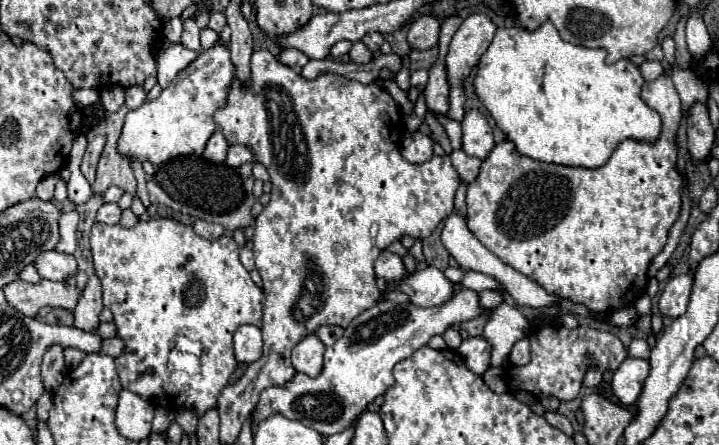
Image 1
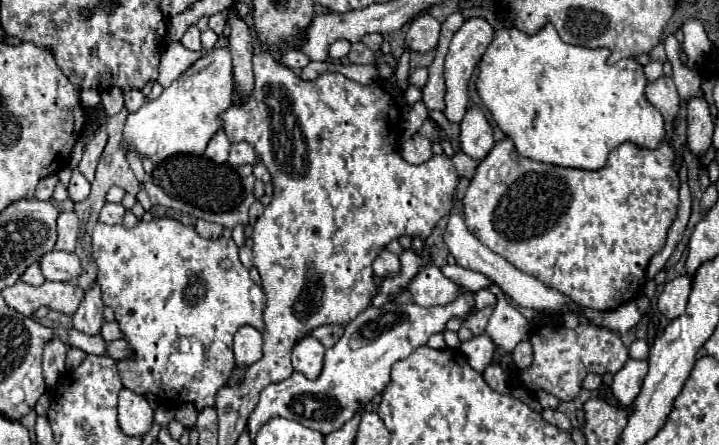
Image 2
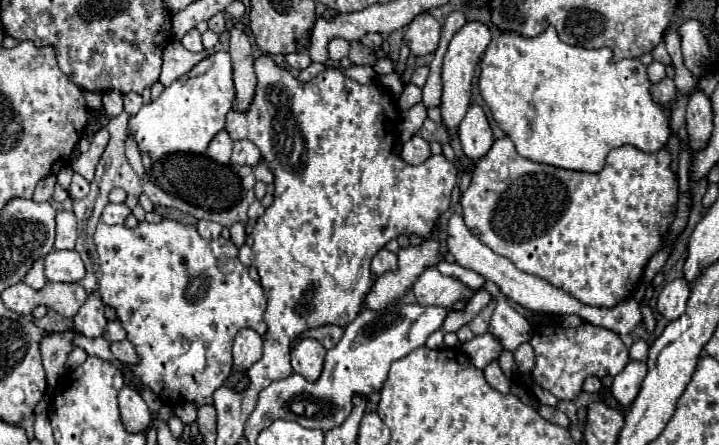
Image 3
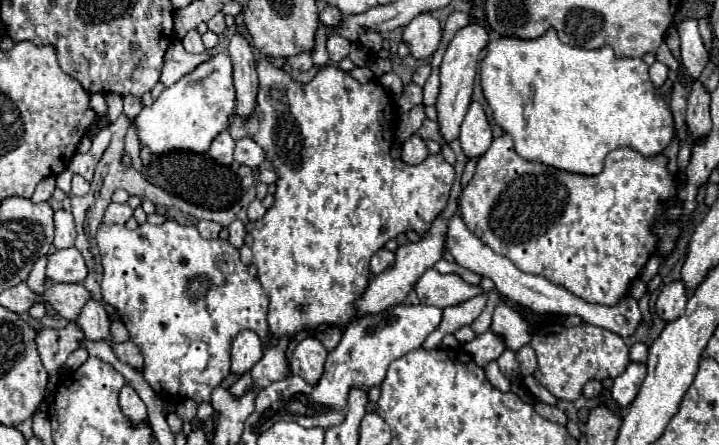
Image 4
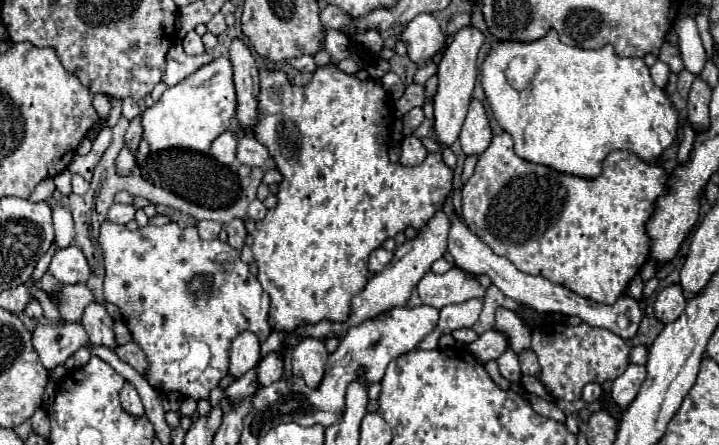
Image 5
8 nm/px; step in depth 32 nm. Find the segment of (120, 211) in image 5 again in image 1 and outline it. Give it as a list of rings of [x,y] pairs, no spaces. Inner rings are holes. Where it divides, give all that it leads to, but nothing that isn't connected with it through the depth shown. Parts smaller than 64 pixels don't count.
[[[104,204],[96,216],[96,220],[104,224],[118,224],[120,218],[122,218],[122,208],[118,204]]]

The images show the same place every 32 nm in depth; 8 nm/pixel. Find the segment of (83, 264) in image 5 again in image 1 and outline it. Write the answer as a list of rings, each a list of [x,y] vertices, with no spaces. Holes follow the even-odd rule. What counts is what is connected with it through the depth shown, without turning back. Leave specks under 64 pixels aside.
[[[56,250],[42,252],[36,258],[36,268],[46,280],[70,280],[78,272],[78,262],[72,254],[62,254]]]

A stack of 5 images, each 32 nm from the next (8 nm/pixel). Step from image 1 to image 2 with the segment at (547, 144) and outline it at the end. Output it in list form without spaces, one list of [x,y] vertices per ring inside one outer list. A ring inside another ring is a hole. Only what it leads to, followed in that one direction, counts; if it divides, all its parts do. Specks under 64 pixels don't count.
[[[546,24],[534,36],[528,36],[516,28],[498,30],[480,60],[476,88],[498,128],[514,142],[520,156],[544,164],[594,172],[600,170],[606,164],[608,154],[624,142],[654,150],[666,138],[664,116],[652,104],[648,104],[644,92],[648,86],[644,66],[636,60],[608,64],[608,56],[608,48],[592,50],[562,42],[552,24]]]

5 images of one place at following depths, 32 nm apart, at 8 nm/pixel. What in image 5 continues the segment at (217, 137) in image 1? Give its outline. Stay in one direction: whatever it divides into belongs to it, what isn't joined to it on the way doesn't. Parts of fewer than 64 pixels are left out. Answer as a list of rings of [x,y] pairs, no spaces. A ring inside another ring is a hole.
[[[222,132],[212,148],[210,148],[210,154],[220,160],[220,164],[226,164],[230,166],[232,162],[236,162],[236,144],[238,144],[238,138],[232,134],[232,132]]]

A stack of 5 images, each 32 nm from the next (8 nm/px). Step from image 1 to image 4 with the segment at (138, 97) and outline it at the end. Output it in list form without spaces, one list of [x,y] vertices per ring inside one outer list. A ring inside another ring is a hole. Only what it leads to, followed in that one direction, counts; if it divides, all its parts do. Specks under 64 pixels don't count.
[[[124,96],[124,114],[134,120],[138,114],[140,114],[142,106],[140,106],[140,100],[134,98],[134,96]]]

